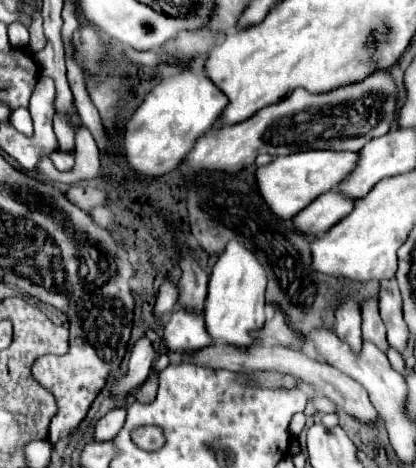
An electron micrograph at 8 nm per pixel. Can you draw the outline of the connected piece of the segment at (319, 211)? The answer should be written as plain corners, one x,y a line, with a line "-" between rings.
330,190
326,196
318,196
318,200
314,200
306,212
294,216
294,224
298,224
306,236
316,238
322,232
330,230
344,216
348,216
354,210
354,202
354,198
342,194
340,190

